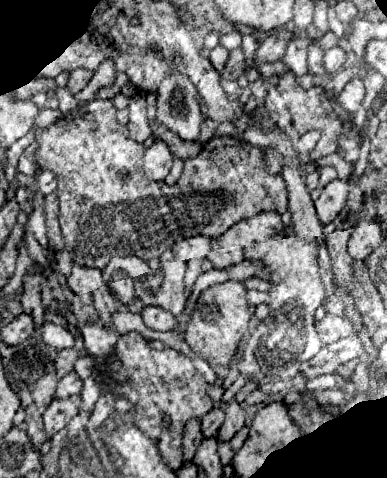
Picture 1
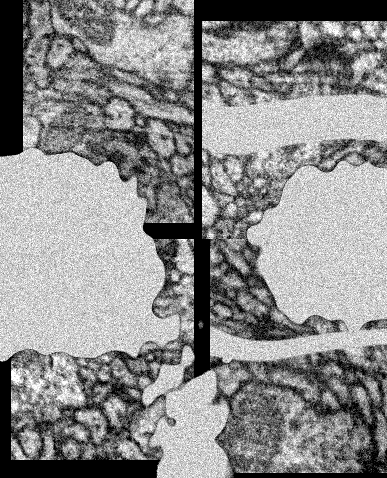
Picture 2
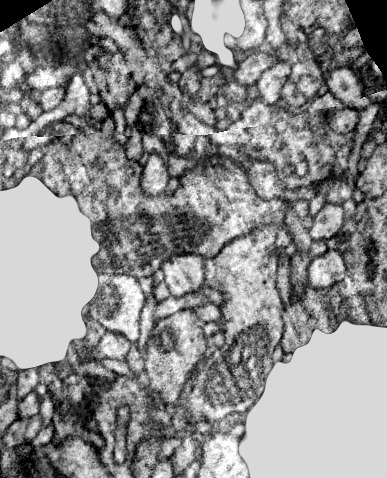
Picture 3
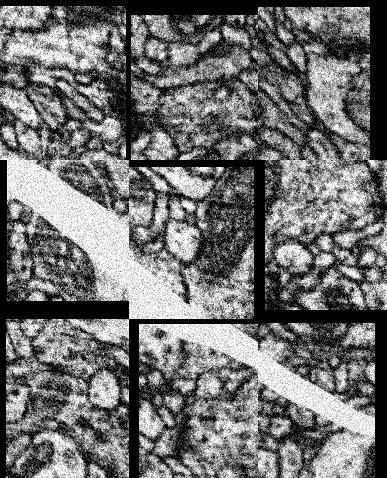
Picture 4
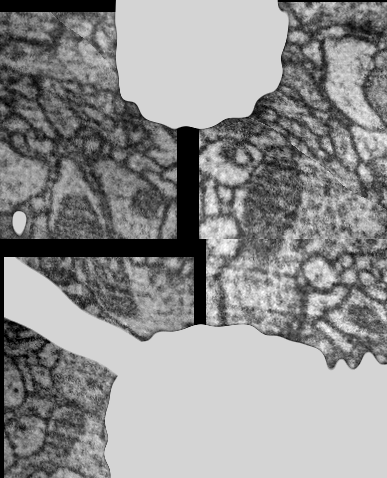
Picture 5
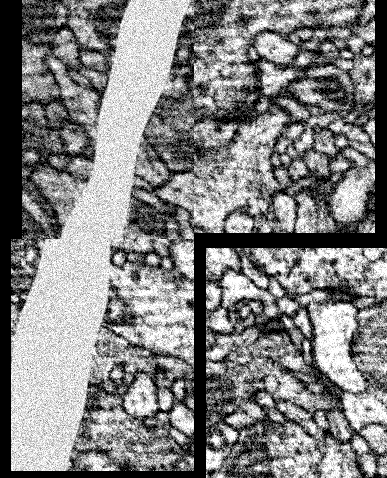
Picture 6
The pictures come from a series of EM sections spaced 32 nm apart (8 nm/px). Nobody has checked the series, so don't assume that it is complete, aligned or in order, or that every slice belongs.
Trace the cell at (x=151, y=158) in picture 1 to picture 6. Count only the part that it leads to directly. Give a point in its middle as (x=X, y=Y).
(x=274, y=49)

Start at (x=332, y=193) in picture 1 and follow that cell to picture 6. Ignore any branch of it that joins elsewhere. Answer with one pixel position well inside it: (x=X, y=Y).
(x=181, y=418)

